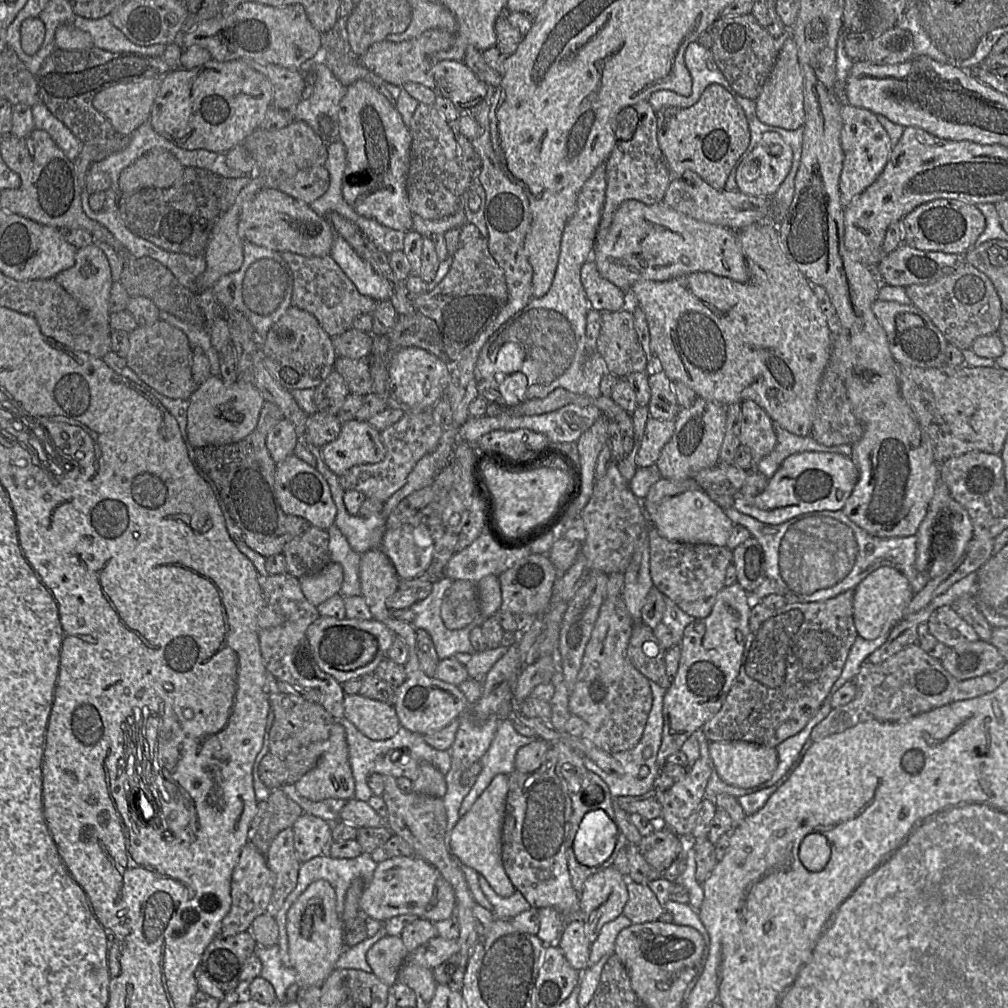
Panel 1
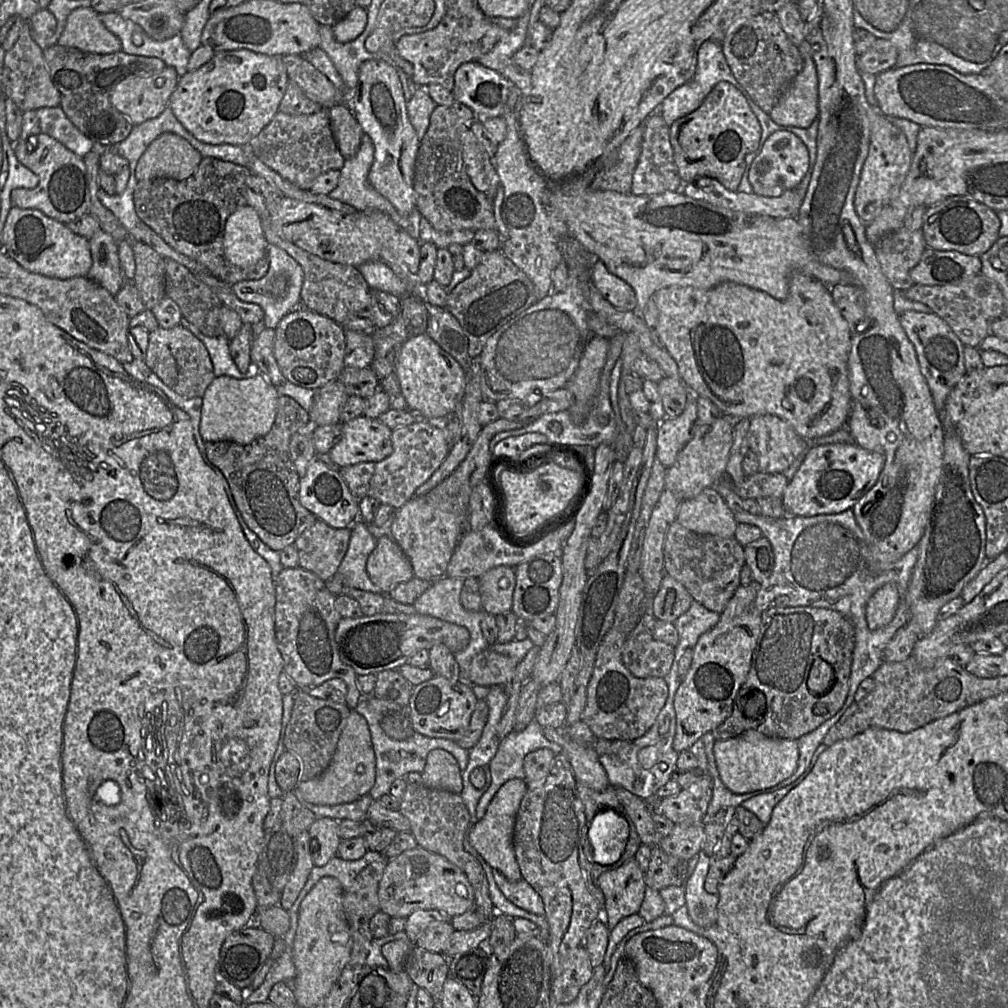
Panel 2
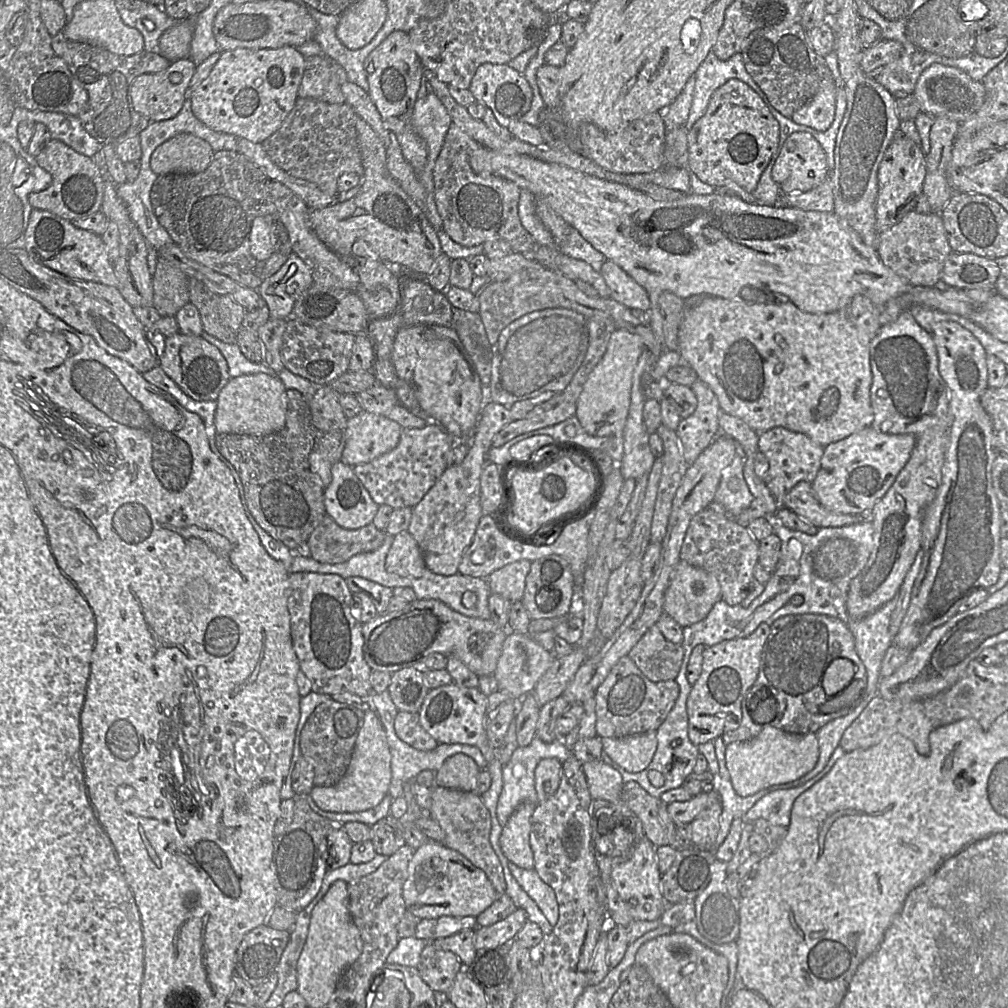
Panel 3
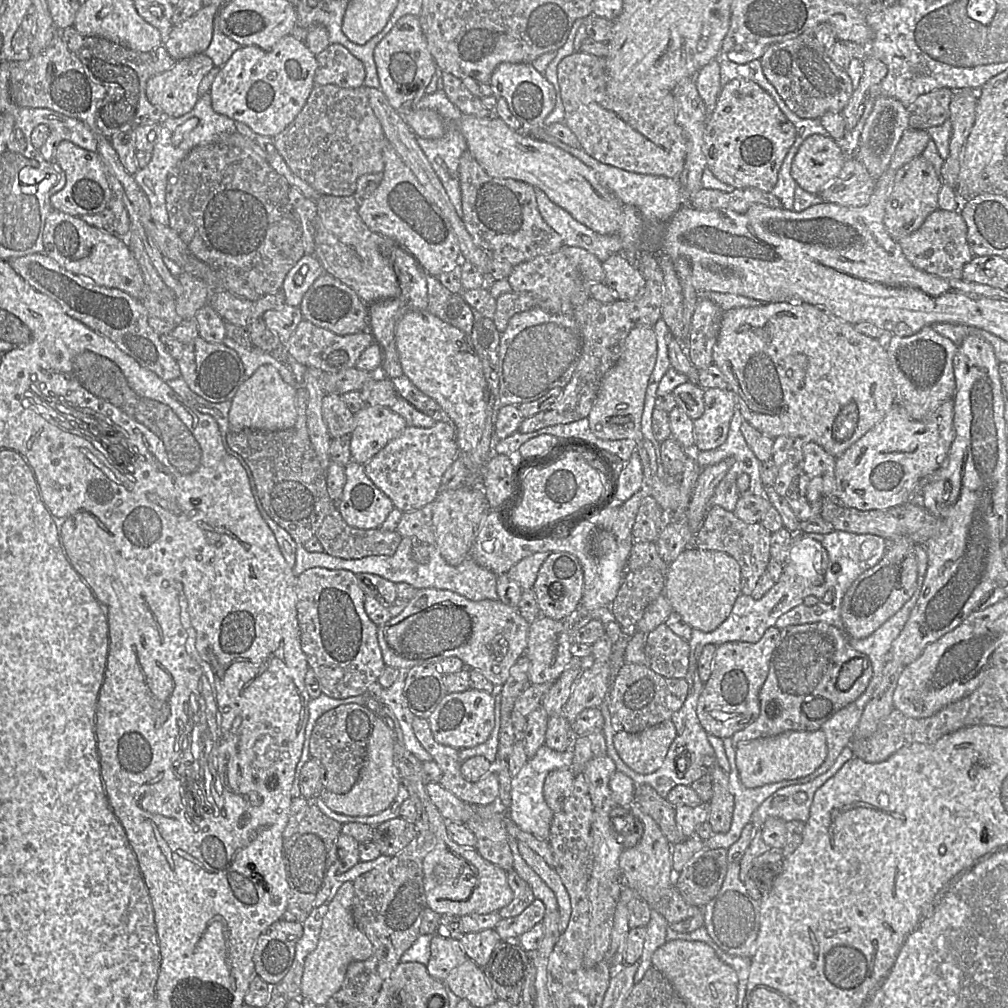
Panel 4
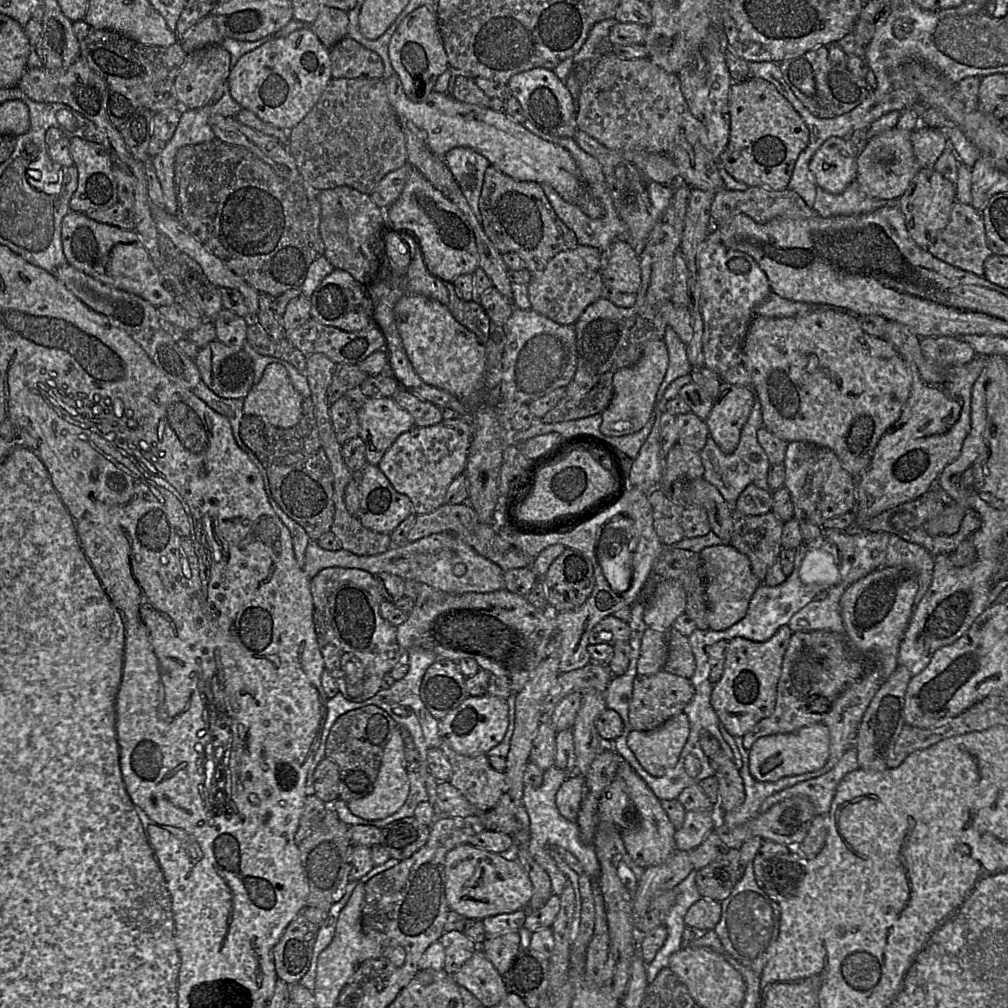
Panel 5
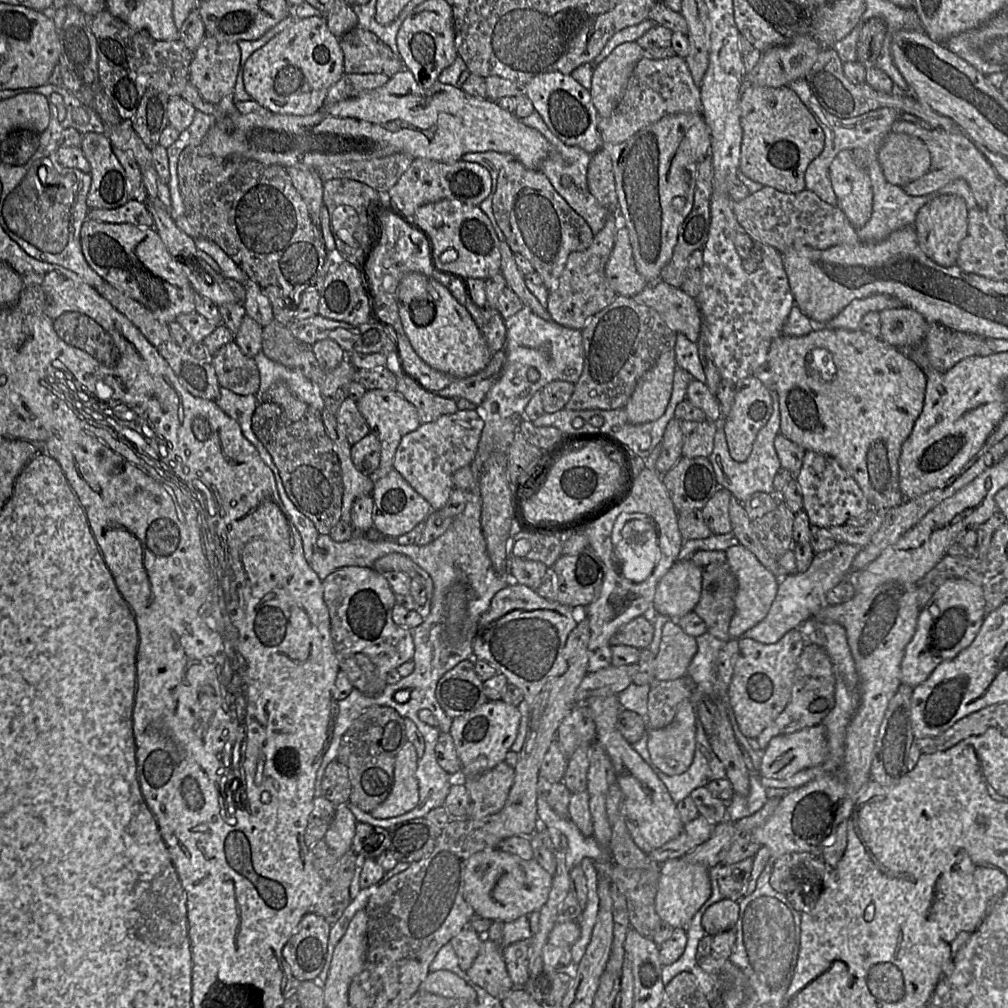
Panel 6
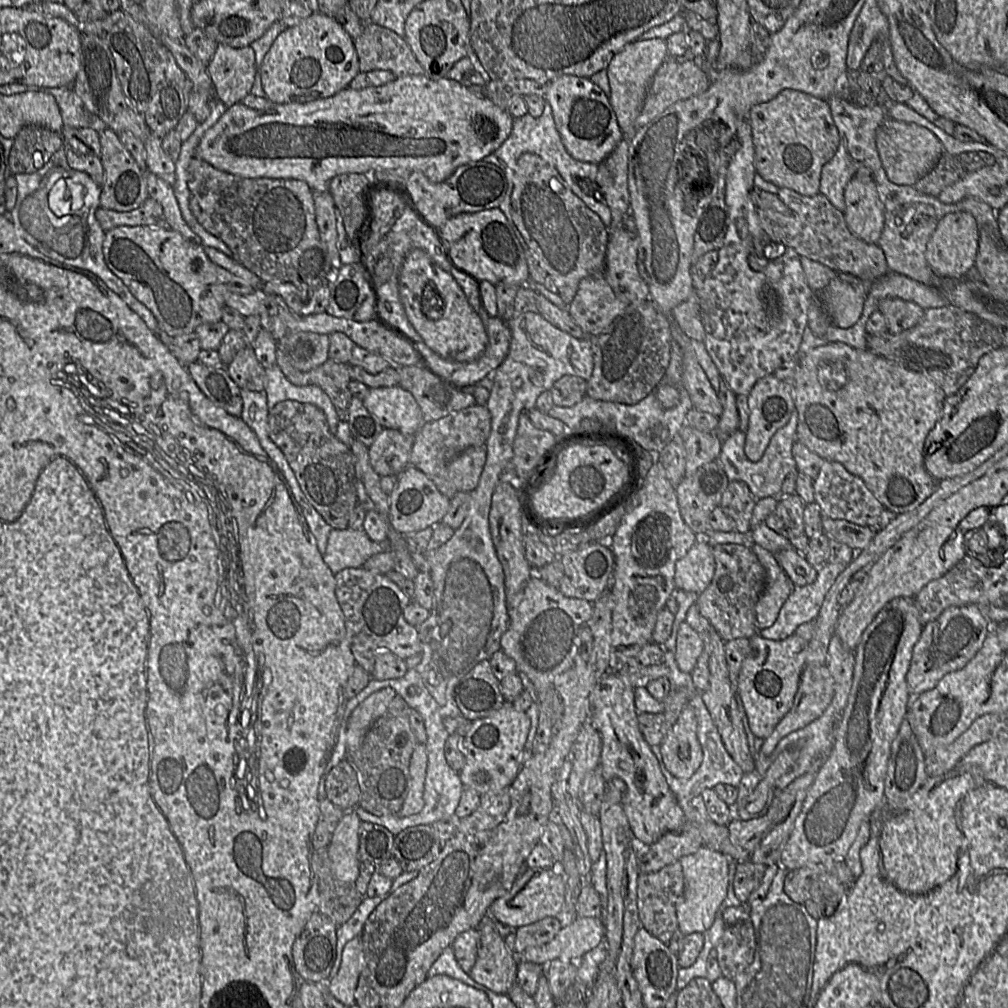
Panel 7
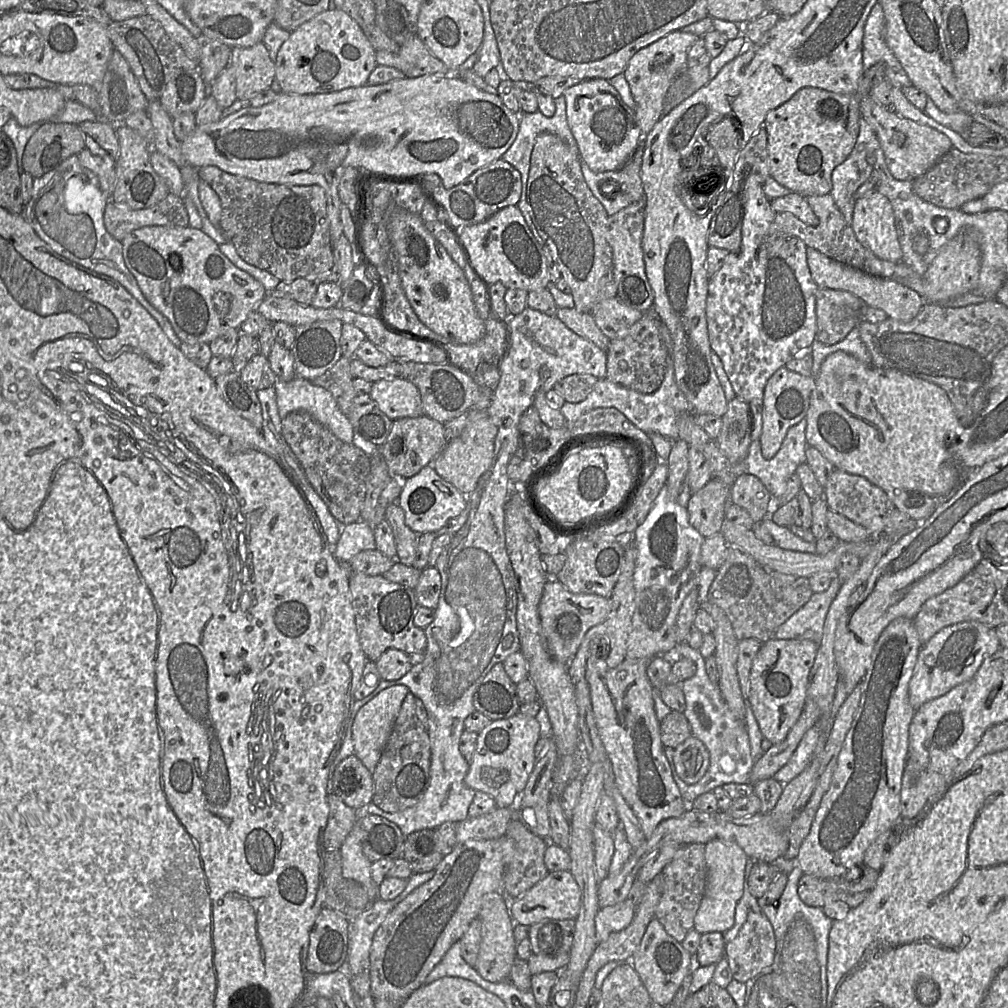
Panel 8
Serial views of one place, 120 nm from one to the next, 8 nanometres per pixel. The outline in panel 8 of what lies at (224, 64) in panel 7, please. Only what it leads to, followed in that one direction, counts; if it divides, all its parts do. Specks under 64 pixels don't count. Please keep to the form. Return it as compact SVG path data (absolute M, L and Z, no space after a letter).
M262 41L249 48L232 48L229 67L234 71L239 101L271 89L275 82L275 61Z

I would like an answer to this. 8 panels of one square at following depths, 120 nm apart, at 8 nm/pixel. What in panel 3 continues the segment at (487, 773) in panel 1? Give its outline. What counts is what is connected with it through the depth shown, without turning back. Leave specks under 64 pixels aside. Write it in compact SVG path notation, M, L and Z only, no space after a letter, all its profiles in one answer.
M536 736L528 746L519 746L512 754L509 761L502 766L502 778L503 778L503 788L500 793L497 808L495 809L495 816L491 818L497 818L501 822L507 822L510 816L514 813L514 811L523 803L529 802L533 805L537 805L540 800L537 796L535 789L535 779L534 772L538 763L544 758L555 758L559 760L561 763L566 761L569 757L574 756L572 750L566 746L564 743L564 737L558 739L551 743L546 743L542 741L538 736Z

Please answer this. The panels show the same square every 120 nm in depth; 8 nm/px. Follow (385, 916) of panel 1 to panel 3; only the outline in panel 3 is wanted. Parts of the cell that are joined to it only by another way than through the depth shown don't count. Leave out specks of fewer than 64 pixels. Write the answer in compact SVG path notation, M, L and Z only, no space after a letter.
M427 840L415 849L408 864L402 895L407 910L420 919L438 919L442 916L477 917L498 898L483 870L458 851L433 840Z

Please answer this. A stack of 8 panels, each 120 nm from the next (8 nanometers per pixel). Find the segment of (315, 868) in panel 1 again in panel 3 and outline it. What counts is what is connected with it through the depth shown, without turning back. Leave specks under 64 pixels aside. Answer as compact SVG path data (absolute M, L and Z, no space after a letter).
M376 854L372 860L366 863L348 863L336 869L329 869L324 876L320 891L312 902L316 905L335 881L343 880L346 883L354 882L355 880L374 872L386 858L387 857L384 855Z

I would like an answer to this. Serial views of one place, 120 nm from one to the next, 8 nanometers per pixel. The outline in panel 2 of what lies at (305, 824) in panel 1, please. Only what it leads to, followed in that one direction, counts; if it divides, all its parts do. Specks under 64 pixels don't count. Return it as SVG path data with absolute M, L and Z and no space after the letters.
M317 818L309 827L310 853L315 866L324 866L337 855L342 841L338 824L338 821L331 818Z

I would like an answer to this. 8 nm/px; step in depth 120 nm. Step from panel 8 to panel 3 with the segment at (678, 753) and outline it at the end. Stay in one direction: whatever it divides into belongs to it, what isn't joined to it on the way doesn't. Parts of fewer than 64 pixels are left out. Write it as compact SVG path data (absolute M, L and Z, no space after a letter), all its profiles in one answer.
M656 730L601 740L603 752L631 773L644 771L649 766L658 745Z

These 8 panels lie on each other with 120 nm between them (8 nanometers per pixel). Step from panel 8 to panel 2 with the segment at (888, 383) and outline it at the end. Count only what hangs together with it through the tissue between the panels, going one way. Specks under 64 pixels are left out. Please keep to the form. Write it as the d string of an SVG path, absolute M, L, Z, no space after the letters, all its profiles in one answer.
M795 271L789 277L789 291L785 299L779 300L768 293L734 282L723 282L712 288L695 287L665 287L653 295L657 309L658 320L656 330L664 348L673 357L678 366L682 383L694 390L699 396L713 402L729 417L750 419L760 415L775 415L788 423L802 438L812 441L828 435L841 428L846 428L852 408L852 397L849 389L848 357L853 333L848 322L835 305L830 292L830 286L822 284L815 278Z

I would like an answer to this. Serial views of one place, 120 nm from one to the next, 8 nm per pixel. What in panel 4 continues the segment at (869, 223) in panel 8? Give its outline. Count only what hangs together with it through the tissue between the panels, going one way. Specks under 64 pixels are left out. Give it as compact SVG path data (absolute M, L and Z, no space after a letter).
M814 134L800 145L791 164L791 176L797 187L818 194L839 175L846 160L836 140Z

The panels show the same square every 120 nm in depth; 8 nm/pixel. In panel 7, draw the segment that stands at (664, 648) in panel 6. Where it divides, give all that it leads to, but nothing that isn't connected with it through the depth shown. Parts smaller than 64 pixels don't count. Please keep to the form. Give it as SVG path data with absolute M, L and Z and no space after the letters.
M682 623L677 629L673 650L674 659L680 671L692 673L702 651L701 635L687 623Z

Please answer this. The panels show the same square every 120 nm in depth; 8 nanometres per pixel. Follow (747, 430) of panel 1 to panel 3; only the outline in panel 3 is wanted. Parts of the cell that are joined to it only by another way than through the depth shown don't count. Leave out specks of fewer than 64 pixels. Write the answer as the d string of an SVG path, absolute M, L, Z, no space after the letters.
M775 427L760 432L758 448L765 454L769 462L769 469L764 481L781 505L785 495L798 482L805 481L811 484L820 469L824 452L824 447L815 444L807 435L784 427Z

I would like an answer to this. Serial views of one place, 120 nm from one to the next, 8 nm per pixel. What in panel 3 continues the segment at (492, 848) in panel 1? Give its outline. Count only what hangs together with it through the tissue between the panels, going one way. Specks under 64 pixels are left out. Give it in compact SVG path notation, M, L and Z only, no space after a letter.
M521 804L502 828L499 846L510 863L523 868L534 868L534 855L530 845L532 814L535 805Z

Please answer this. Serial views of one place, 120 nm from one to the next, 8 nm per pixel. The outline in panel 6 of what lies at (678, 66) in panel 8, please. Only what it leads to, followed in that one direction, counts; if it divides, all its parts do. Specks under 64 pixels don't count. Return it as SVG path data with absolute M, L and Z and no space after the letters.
M628 42L595 67L589 91L599 116L606 118L613 113L643 53L644 49L636 42Z

